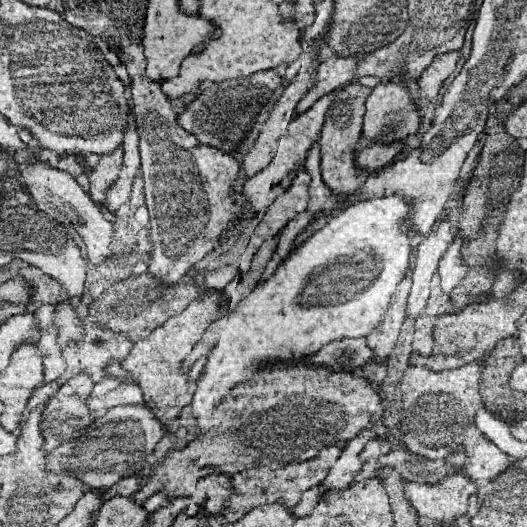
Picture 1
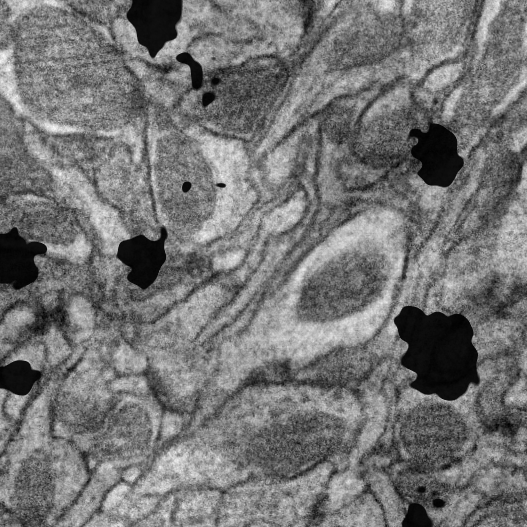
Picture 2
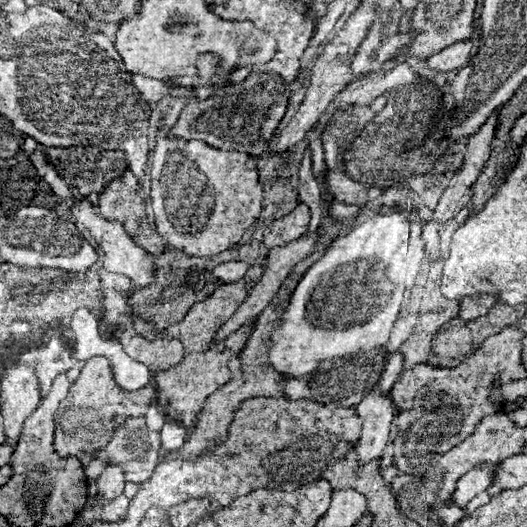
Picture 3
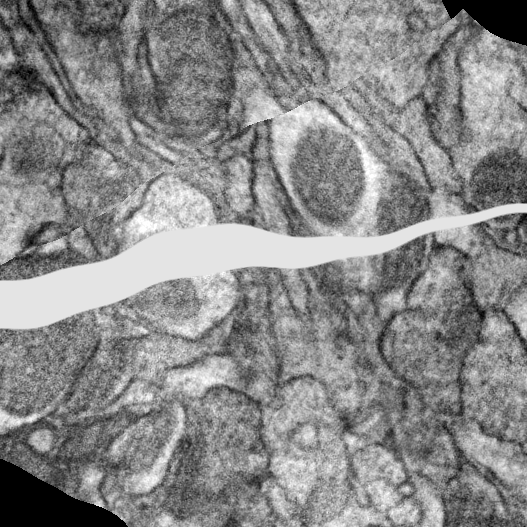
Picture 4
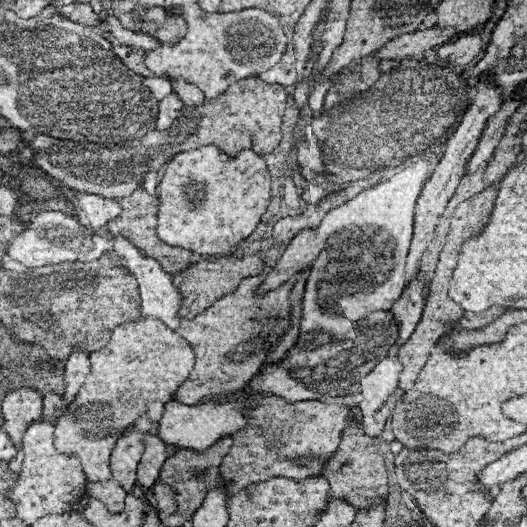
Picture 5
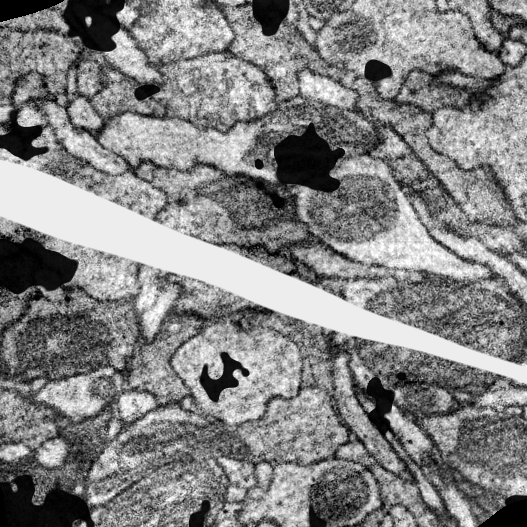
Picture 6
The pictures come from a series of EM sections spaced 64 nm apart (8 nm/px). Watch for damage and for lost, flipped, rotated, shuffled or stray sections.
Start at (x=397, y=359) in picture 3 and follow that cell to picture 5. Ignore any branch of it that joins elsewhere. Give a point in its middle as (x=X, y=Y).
(x=408, y=310)

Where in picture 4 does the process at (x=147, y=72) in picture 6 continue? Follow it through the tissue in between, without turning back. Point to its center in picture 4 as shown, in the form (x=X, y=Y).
(x=513, y=468)

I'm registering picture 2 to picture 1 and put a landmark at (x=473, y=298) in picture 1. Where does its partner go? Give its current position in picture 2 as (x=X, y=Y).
(x=468, y=312)

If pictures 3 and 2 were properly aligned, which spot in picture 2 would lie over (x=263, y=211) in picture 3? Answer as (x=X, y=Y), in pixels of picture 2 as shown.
(x=261, y=197)

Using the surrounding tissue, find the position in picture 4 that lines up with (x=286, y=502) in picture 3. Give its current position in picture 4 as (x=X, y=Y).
(x=487, y=355)

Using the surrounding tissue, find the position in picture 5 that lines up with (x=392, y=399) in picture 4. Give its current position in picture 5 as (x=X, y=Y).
(x=209, y=432)

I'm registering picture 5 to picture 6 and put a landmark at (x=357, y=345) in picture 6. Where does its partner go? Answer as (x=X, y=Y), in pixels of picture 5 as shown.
(x=323, y=150)

